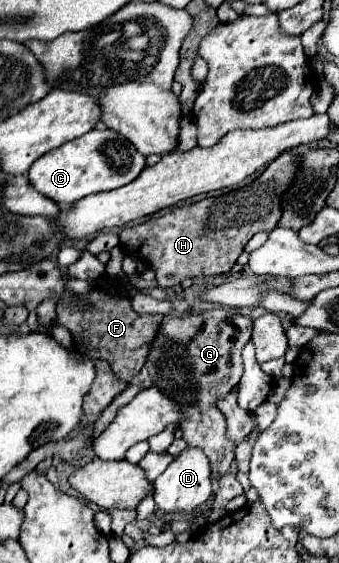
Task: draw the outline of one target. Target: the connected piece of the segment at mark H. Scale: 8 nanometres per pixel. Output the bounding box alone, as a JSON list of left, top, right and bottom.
[120,152,300,288]

